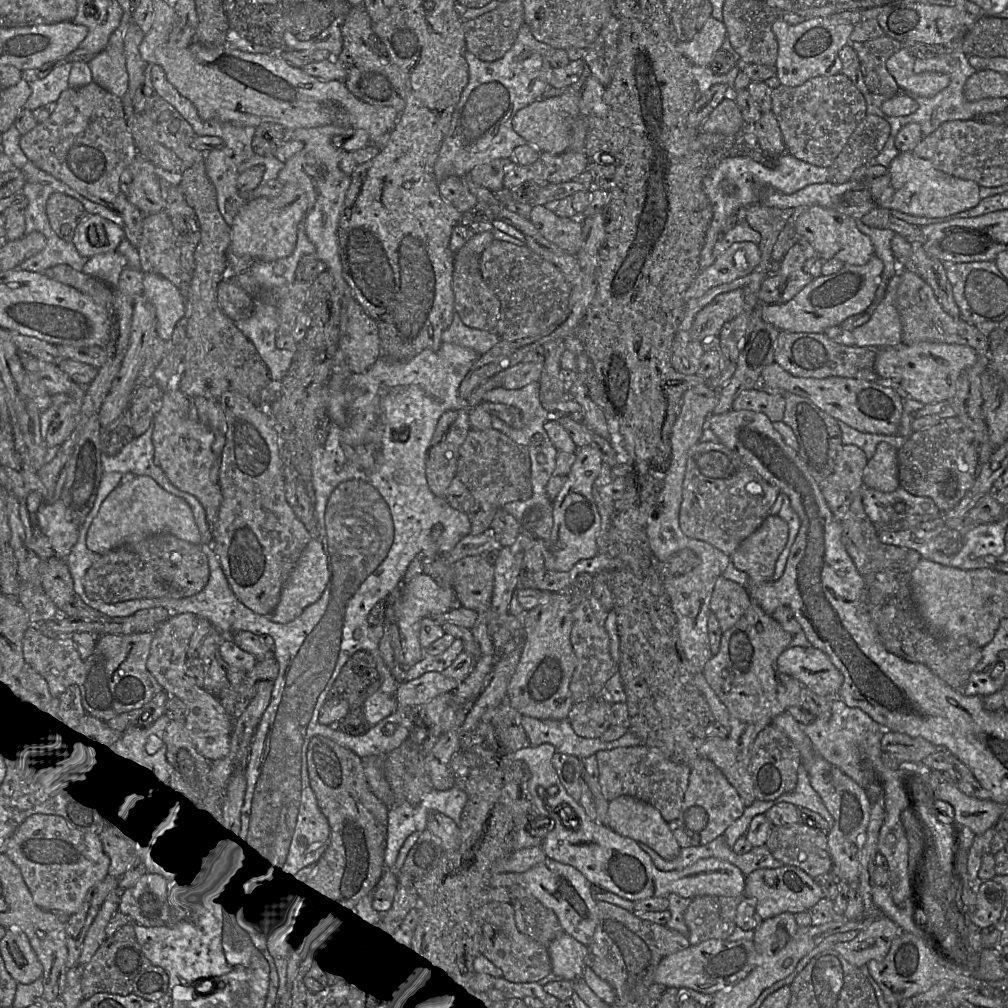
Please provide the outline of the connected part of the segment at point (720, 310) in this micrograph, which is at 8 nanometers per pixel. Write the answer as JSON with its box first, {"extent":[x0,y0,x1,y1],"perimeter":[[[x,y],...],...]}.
{"extent":[688,288,745,342],"perimeter":[[[742,288],[720,293],[696,314],[688,337],[702,342],[719,336],[724,323],[738,316],[744,309],[745,300]]]}

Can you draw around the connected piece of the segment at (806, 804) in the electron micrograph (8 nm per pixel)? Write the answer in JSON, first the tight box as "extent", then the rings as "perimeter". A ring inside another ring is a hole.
{"extent":[772,762,834,829],"perimeter":[[[802,762],[798,767],[797,784],[794,791],[783,794],[772,800],[773,806],[780,803],[790,803],[799,809],[808,809],[819,814],[828,824],[829,829],[834,825],[834,821],[820,796],[812,788],[808,773]]]}

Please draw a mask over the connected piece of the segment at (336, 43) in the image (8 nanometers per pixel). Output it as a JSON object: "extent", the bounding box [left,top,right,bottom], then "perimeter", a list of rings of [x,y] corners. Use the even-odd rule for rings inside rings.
{"extent":[283,15,346,58],"perimeter":[[[341,15],[335,18],[320,35],[308,41],[298,40],[291,32],[285,31],[283,39],[286,48],[300,51],[323,49],[329,51],[332,58],[337,58],[343,49],[341,29],[345,17],[346,15]]]}

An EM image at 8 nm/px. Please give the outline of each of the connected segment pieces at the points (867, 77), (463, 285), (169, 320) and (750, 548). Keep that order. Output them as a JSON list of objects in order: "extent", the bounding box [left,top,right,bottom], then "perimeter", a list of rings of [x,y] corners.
[{"extent":[850,35,903,97],"perimeter":[[[884,35],[850,44],[858,55],[863,78],[870,92],[883,97],[893,97],[900,92],[899,85],[886,66],[887,60],[903,48],[899,41]]]},{"extent":[453,231,500,331],"perimeter":[[[492,231],[476,234],[454,253],[453,258],[454,310],[466,326],[482,331],[494,331],[500,312],[498,298],[486,285],[479,271],[480,255],[493,240]]]},{"extent":[143,273,185,342],"perimeter":[[[144,273],[143,295],[154,306],[158,336],[169,342],[177,322],[185,315],[183,296],[170,280],[154,273]]]},{"extent":[730,515,788,588],"perimeter":[[[768,515],[760,527],[748,536],[730,556],[736,569],[747,573],[749,583],[747,588],[773,581],[776,561],[785,548],[788,540],[788,523],[776,515]]]}]

